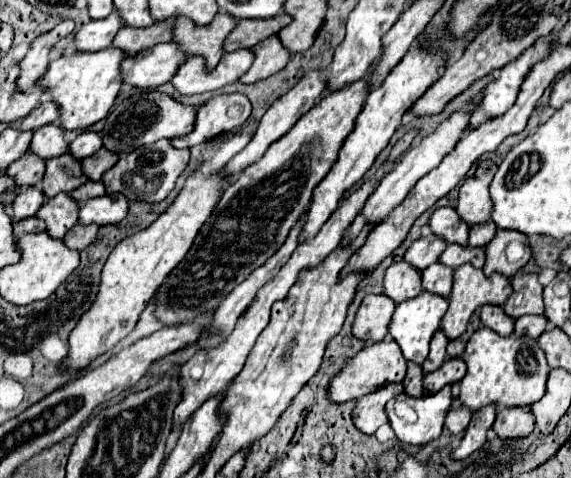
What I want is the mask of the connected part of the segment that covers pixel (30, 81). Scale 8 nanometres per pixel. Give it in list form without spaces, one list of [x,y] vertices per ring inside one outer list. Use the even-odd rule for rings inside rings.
[[[64,19],[52,31],[42,33],[40,37],[34,39],[30,51],[20,61],[20,69],[22,71],[20,71],[20,77],[18,77],[18,89],[26,89],[28,91],[32,85],[36,85],[42,79],[42,75],[46,73],[48,63],[50,63],[50,51],[52,51],[52,47],[60,39],[68,37],[72,31],[74,31],[74,21]]]

